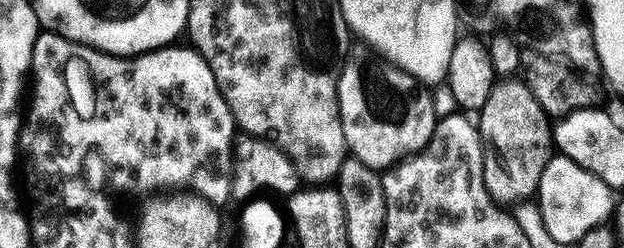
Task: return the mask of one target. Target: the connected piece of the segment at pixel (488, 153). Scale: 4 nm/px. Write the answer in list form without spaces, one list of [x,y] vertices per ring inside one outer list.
[[[522,80],[497,81],[490,96],[486,96],[486,104],[478,112],[478,129],[480,140],[484,143],[484,179],[492,199],[501,204],[514,204],[535,195],[542,168],[546,168],[546,164],[554,157],[554,143],[549,115],[544,113],[542,104],[538,104],[528,85]]]

